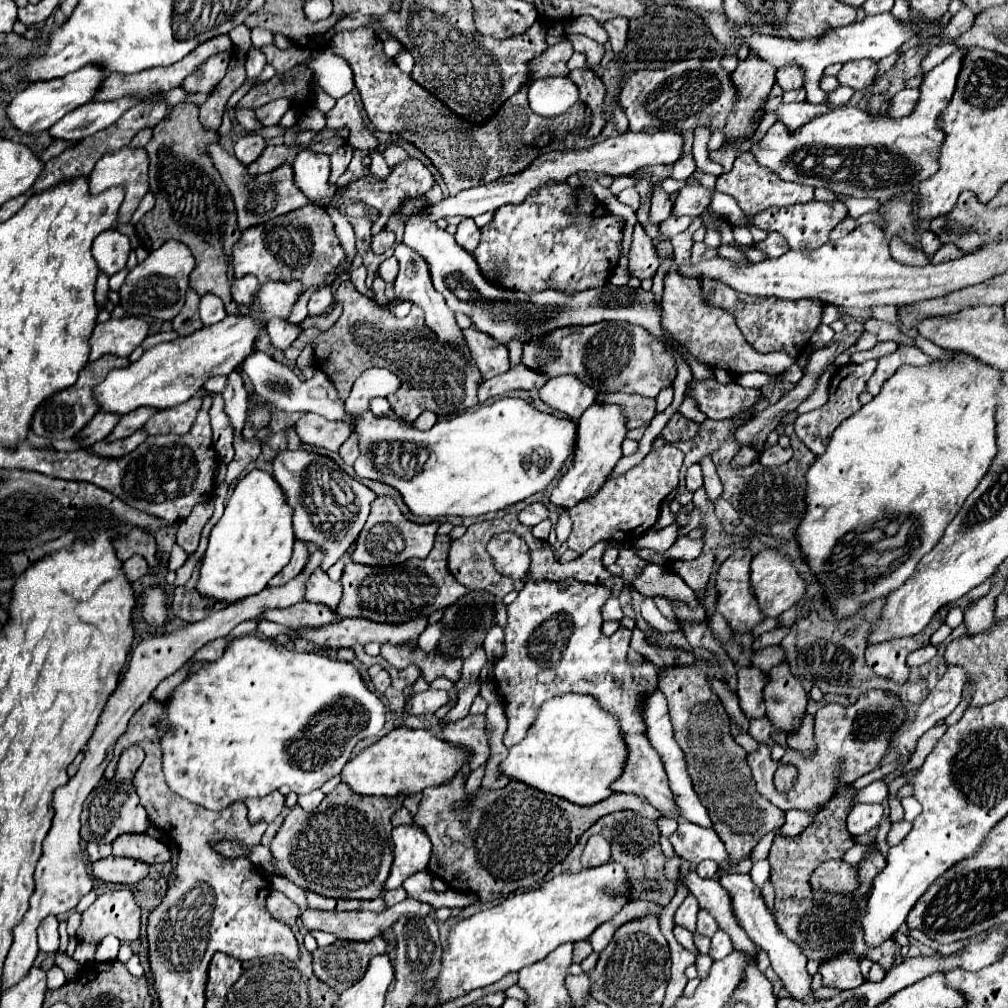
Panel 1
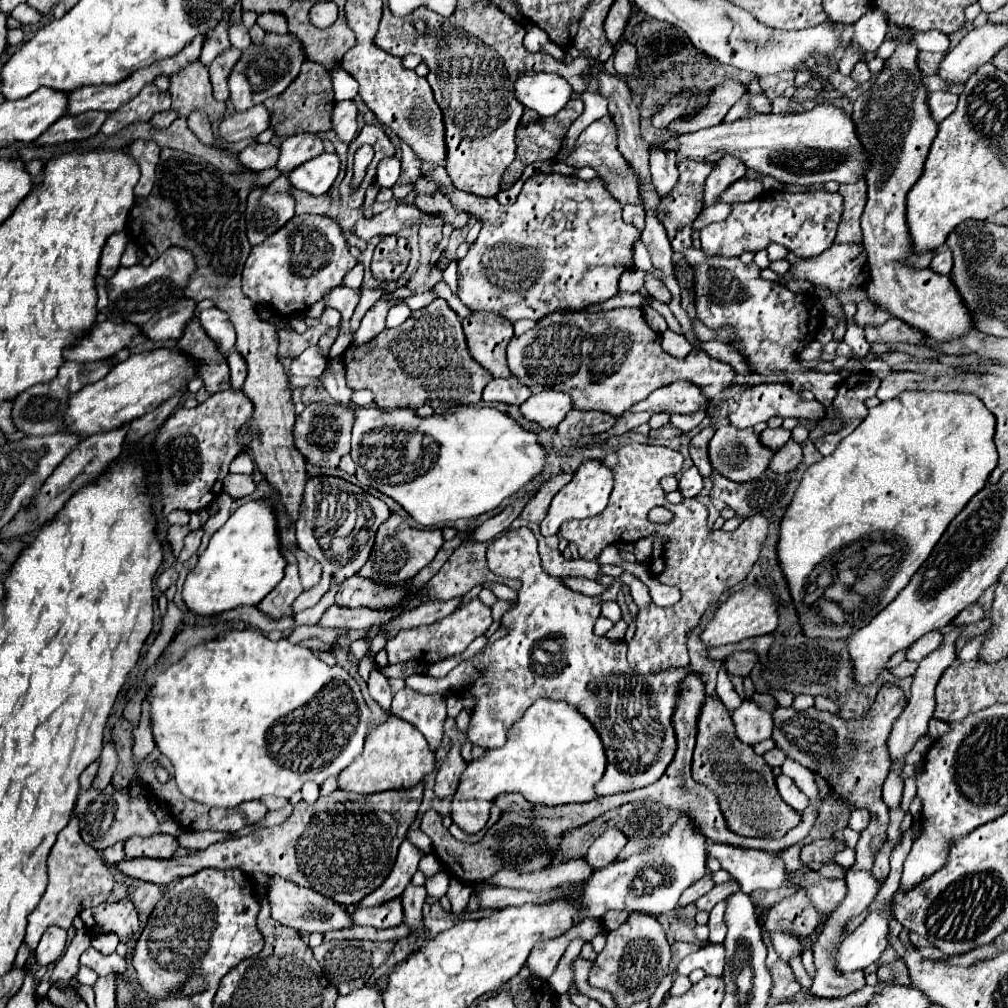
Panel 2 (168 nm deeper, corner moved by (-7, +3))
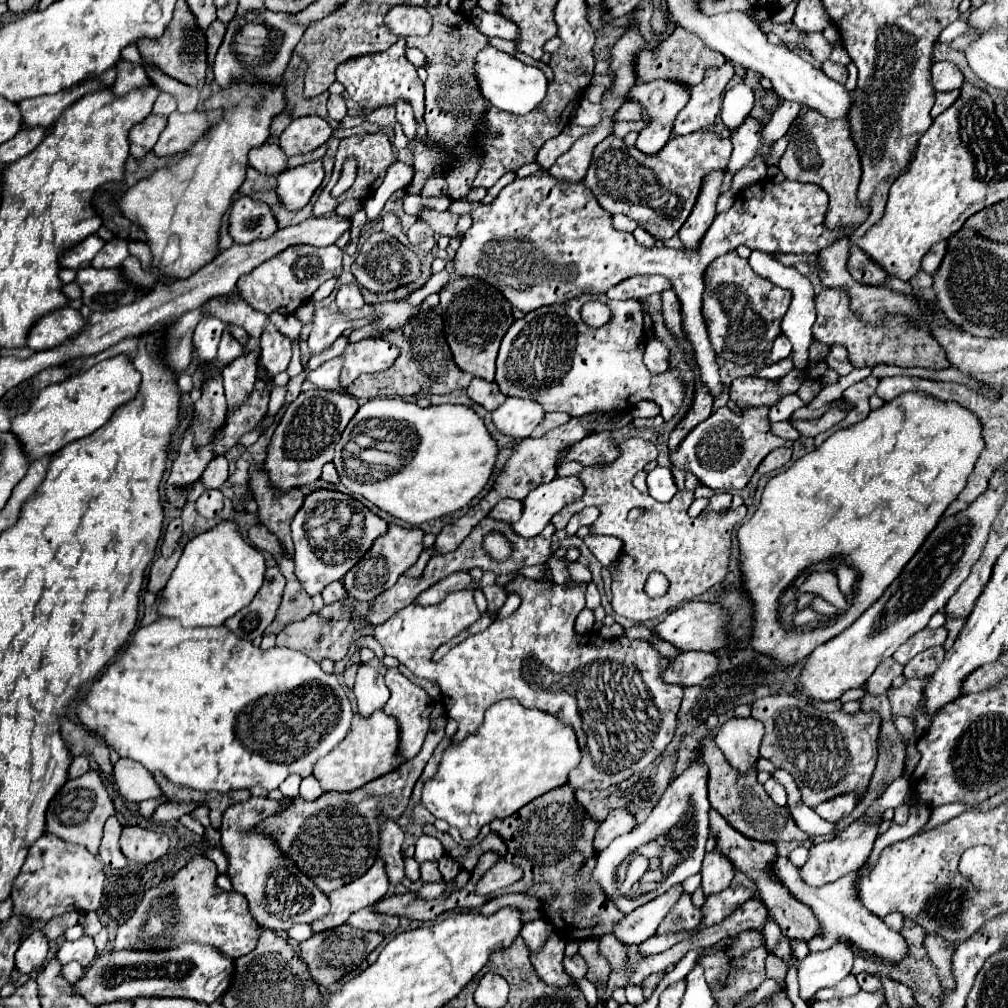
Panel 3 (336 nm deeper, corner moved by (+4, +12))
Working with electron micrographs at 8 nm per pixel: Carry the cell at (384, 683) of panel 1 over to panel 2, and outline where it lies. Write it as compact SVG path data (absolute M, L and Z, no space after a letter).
M373 669L373 671L371 671L371 677L369 677L369 681L367 681L367 685L369 685L371 697L373 697L385 711L389 711L393 693L391 693L391 687L389 687L387 677L385 677L379 669Z

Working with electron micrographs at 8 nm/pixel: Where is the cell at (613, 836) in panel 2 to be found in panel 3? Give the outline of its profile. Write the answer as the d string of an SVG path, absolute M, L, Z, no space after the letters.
M614 810L608 814L608 818L598 826L598 832L594 836L594 850L602 852L614 838L630 832L634 828L634 816L626 810Z

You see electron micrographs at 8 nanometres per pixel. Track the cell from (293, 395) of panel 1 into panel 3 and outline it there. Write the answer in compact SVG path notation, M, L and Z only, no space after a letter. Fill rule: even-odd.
M378 398L364 402L354 414L354 420L350 420L350 426L342 432L334 464L340 482L348 490L362 494L394 518L400 518L412 526L420 526L422 522L448 516L470 504L472 498L476 498L492 478L496 458L498 442L492 438L484 420L476 414L474 408L462 404L420 408L414 402L402 398ZM384 428L388 428L388 432L380 438L380 430ZM366 452L372 452L374 458L366 460Z

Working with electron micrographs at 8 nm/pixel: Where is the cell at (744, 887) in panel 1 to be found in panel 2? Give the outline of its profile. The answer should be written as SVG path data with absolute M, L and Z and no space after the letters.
M769 933L775 951L779 953L779 957L789 963L791 957L801 955L801 943L797 937L789 937L789 933Z

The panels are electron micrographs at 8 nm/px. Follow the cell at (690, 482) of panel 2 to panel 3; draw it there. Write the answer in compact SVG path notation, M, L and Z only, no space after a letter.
M656 466L652 472L648 472L648 492L658 502L670 502L676 494L676 482L670 468Z

